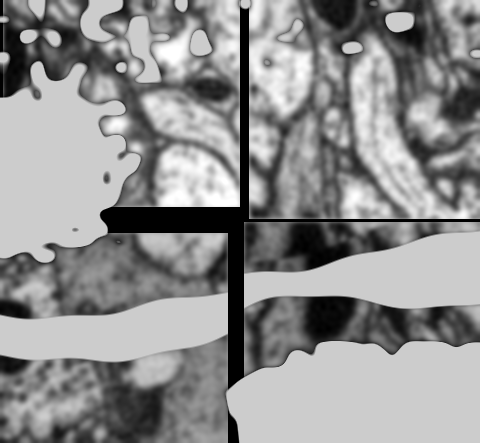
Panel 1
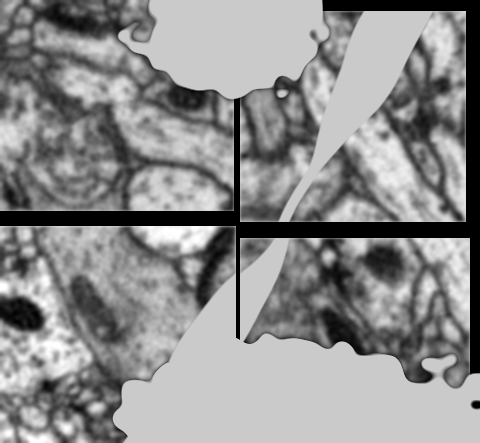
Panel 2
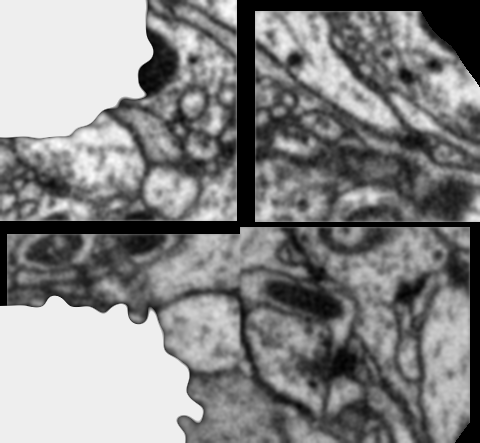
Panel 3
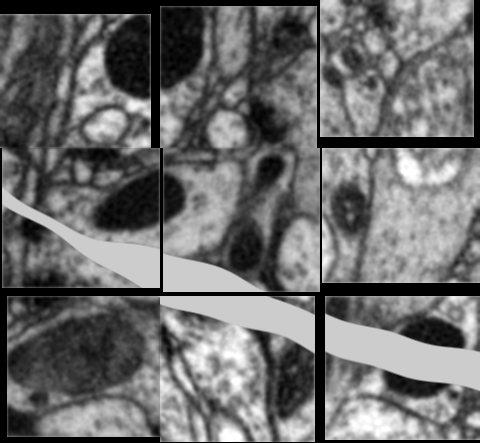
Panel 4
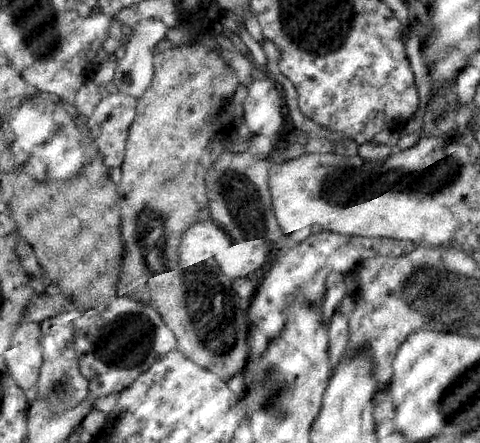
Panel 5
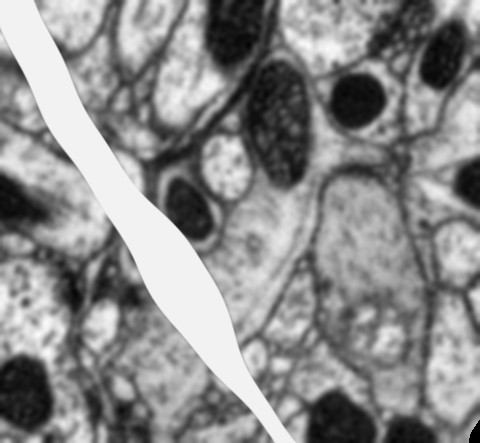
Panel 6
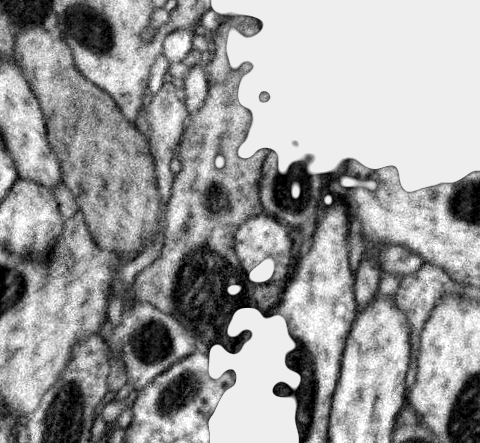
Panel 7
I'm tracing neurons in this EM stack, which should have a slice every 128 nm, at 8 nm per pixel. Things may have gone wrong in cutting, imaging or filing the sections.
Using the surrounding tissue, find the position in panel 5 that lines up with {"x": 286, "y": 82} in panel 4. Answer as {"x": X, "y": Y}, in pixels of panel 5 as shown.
{"x": 190, "y": 80}

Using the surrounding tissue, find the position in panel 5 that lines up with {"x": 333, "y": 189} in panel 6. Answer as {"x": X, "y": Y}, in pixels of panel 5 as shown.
{"x": 107, "y": 256}

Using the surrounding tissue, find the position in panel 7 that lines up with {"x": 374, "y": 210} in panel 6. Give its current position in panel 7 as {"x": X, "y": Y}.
{"x": 112, "y": 237}

